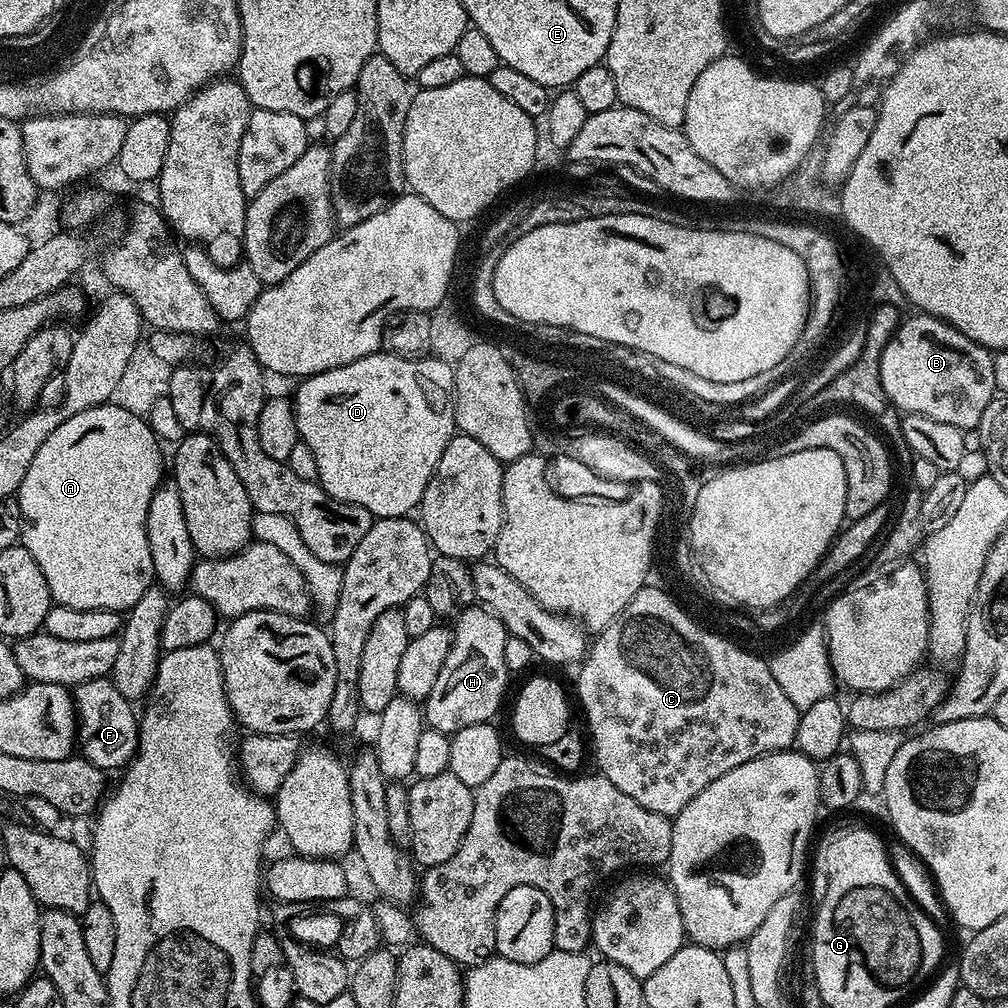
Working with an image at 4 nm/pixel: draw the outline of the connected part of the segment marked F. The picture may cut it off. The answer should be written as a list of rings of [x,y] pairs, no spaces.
[[[111,679],[90,680],[75,685],[74,703],[78,717],[78,752],[94,766],[111,770],[123,769],[136,757],[140,746],[138,712],[133,701],[127,700]]]

